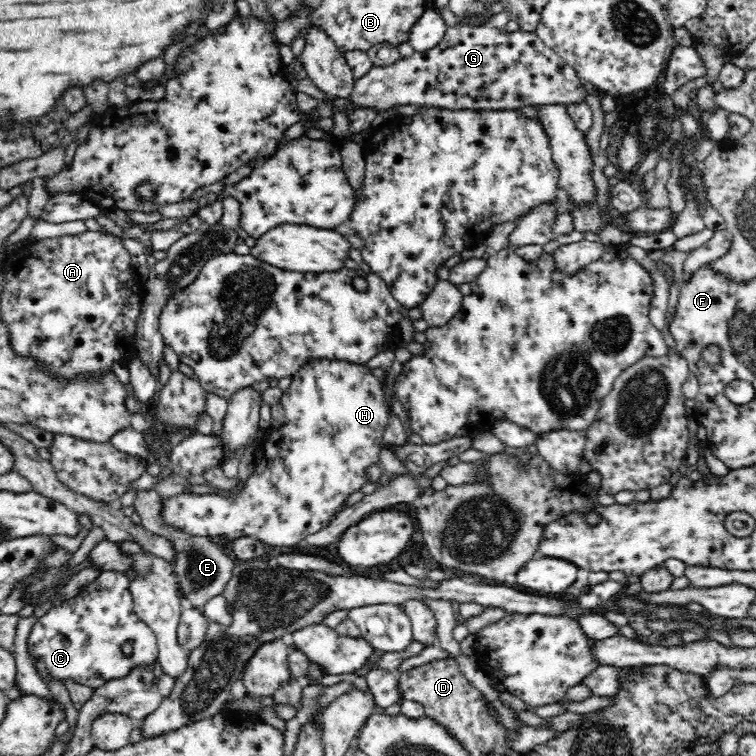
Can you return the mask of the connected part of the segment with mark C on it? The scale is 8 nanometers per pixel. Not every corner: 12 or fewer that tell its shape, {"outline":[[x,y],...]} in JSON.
{"outline":[[100,572],[37,618],[44,683],[96,689],[158,661],[130,578]]}

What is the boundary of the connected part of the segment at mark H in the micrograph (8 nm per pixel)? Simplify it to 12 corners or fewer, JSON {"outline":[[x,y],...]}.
{"outline":[[311,359],[236,496],[162,498],[162,523],[295,546],[381,466],[372,369]]}

